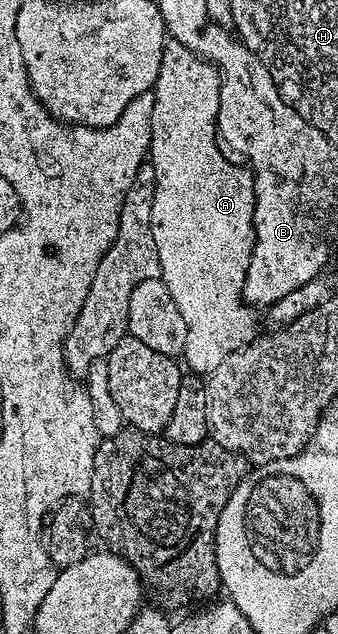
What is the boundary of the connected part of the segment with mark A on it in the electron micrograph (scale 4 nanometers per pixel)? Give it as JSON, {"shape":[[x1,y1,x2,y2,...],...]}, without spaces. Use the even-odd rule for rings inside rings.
{"shape":[[171,39,165,40,164,50,162,51,161,70,154,88,151,90,154,99,153,111,153,131,152,147,150,150,150,165,152,161,152,173,156,176,156,182,151,186,154,191,152,200,152,230,154,231,154,247,158,247,158,263,160,264,160,280,163,281,166,291,170,291,170,299,178,303,178,311,182,311,182,319,186,319,186,347,182,354,183,360,186,359,187,365,193,374,207,377,215,368,226,359,227,355,233,351,241,349,244,345,256,339,256,317,253,306,244,302,244,280,248,274,248,264,252,258,252,244,256,241,254,231,254,203,256,202,256,192,254,191,253,175,251,170,244,166,232,165,224,155,225,150,218,140,218,126,216,116,220,110,220,71,211,61,205,61,190,47,186,47,178,41]]}

